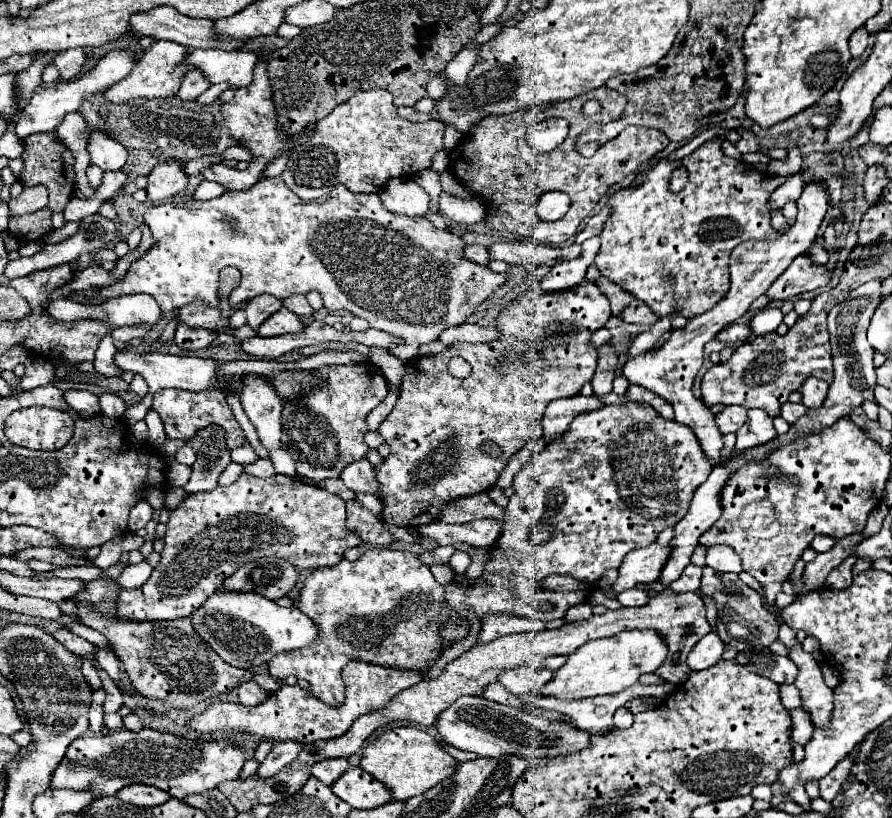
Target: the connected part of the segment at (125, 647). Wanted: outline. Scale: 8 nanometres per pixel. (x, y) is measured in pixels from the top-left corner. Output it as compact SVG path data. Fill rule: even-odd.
M109 576L85 582L85 588L71 600L61 600L59 608L63 614L79 618L85 626L99 630L115 656L125 664L125 672L137 694L161 700L165 706L175 710L187 710L203 700L217 694L231 692L243 678L241 668L229 666L221 660L201 638L195 634L189 618L181 620L159 620L159 622L137 622L117 616L117 598L123 588Z

